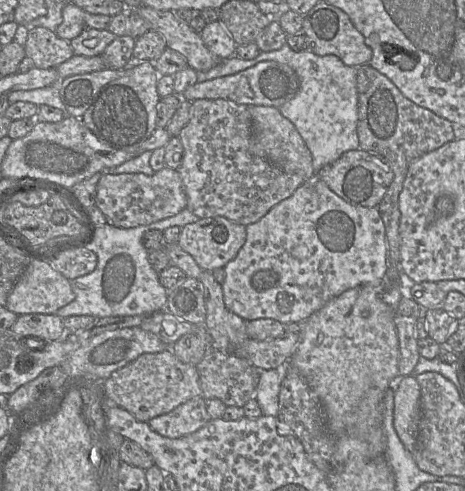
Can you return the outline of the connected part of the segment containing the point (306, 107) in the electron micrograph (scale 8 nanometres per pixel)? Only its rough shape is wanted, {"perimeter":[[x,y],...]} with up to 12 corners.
{"perimeter":[[285,43],[236,54],[204,82],[263,61],[286,64],[298,93],[278,109],[311,152],[314,176],[359,149],[357,68]]}

